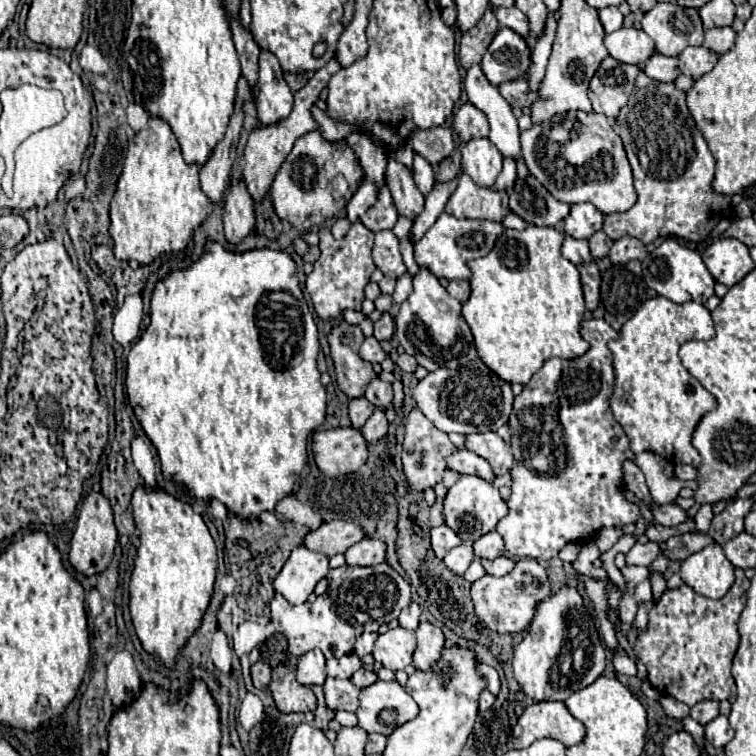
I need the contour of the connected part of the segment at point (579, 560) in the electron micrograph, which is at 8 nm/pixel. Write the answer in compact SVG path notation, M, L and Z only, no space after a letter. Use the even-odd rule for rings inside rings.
M587 542L587 544L579 550L579 554L577 554L577 558L571 562L571 566L573 566L577 572L587 574L587 576L593 576L593 578L607 578L607 572L605 572L603 568L595 568L595 566L593 566L593 560L595 560L595 558L599 558L599 548L595 546L595 542Z

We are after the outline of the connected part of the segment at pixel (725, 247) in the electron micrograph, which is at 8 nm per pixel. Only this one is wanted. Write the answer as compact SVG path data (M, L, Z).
M719 238L701 254L703 264L715 278L715 282L725 284L731 288L737 284L749 270L755 268L749 248L743 242L737 242L735 238Z

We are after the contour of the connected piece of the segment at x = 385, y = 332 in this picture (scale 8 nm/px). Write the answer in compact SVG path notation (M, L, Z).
M383 312L381 318L375 322L375 338L381 342L391 336L393 336L393 318L389 312Z

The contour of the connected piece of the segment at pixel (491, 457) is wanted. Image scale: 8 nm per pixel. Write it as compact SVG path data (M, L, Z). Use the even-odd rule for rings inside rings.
M483 432L483 434L467 434L465 448L475 452L477 456L485 458L497 476L507 474L513 466L511 448L503 442L497 432Z

